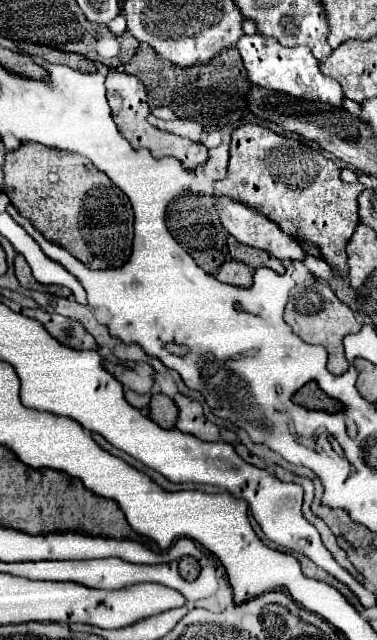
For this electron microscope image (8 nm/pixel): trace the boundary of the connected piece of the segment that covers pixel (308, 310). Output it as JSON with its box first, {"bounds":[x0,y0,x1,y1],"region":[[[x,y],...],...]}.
{"bounds":[284,285,360,375],"region":[[[296,285],[290,291],[288,297],[288,305],[284,309],[284,321],[292,327],[292,331],[306,343],[312,345],[322,345],[328,351],[328,371],[334,375],[340,375],[348,369],[348,361],[344,357],[344,349],[342,349],[342,337],[348,333],[356,333],[360,331],[360,321],[354,317],[352,309],[344,303],[338,301],[338,297],[334,295],[334,291],[326,285],[314,285],[314,287],[300,287]]]}

